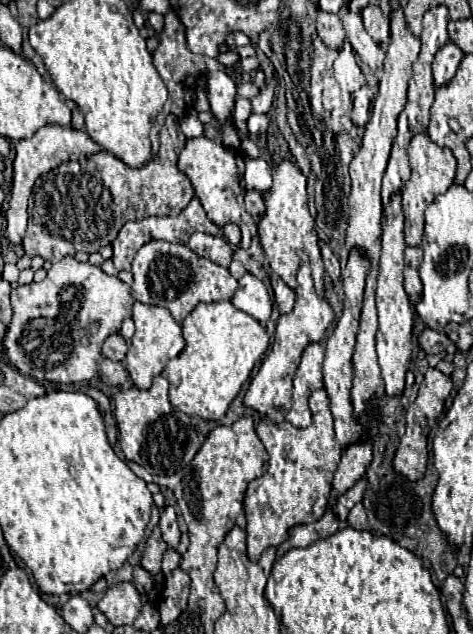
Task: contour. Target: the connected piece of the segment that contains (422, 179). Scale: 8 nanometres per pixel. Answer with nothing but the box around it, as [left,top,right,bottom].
[401,133,457,245]

